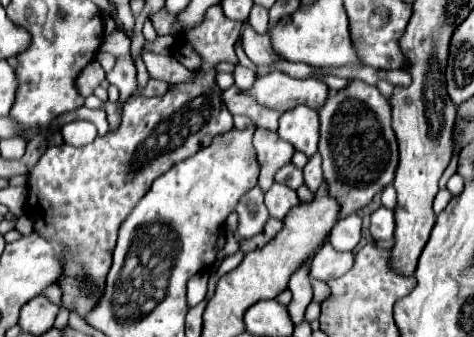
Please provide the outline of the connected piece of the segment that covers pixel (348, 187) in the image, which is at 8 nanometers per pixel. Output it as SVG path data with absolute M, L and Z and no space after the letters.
M354 78L346 88L328 94L318 116L318 152L322 156L324 182L328 184L328 192L338 200L340 218L346 218L348 214L366 208L376 194L394 182L398 142L392 130L392 108L376 86Z

